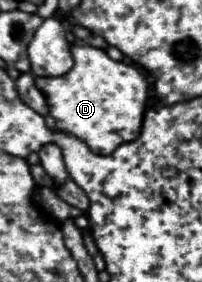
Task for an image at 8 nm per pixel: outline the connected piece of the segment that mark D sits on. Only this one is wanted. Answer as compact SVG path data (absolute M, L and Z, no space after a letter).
M88 44L72 46L72 56L74 68L68 74L58 78L36 78L36 86L42 90L58 130L74 134L86 142L92 152L108 156L120 144L140 136L148 82L138 68L112 60L100 48Z

